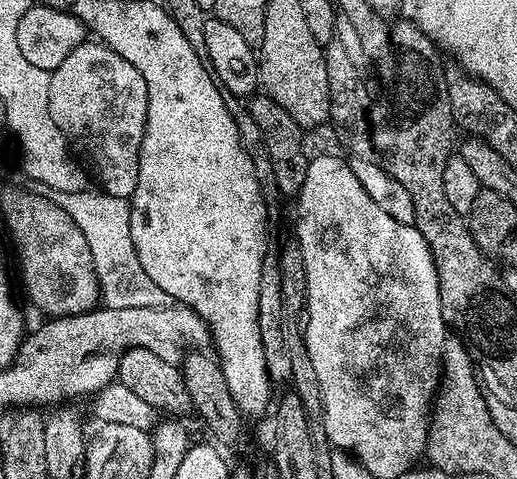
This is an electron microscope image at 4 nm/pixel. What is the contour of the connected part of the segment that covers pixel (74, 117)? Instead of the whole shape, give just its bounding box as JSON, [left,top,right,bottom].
[49,42,147,200]

